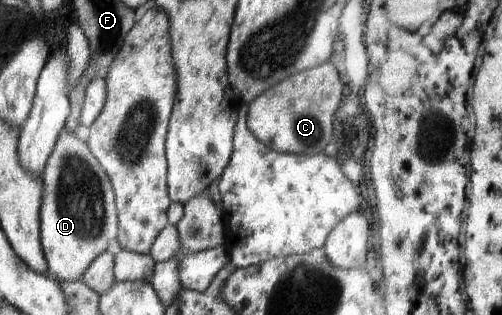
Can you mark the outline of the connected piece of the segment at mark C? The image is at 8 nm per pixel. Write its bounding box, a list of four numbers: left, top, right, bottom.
[249,62,341,154]

